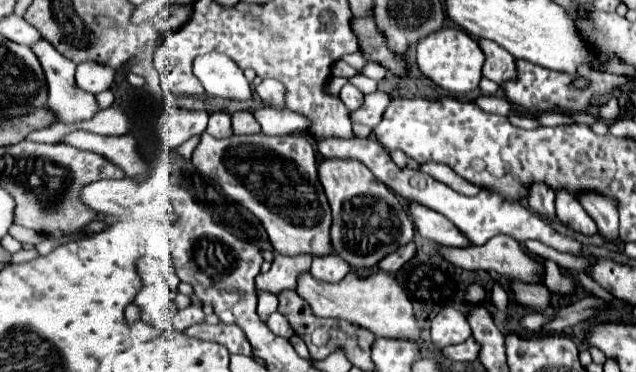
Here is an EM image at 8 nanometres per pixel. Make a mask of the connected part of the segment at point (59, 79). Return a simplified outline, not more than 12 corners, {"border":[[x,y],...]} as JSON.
{"border":[[46,41],[32,51],[46,73],[58,123],[98,113],[94,95],[74,83],[76,65]]}

